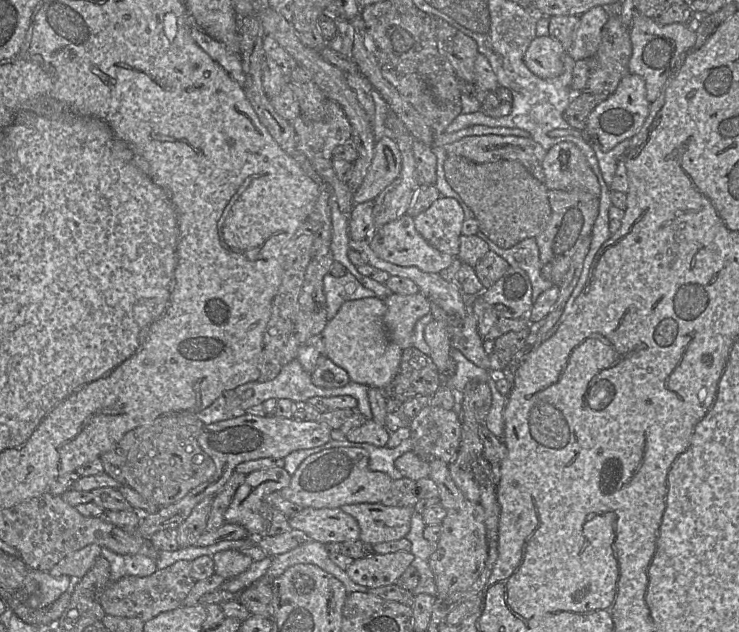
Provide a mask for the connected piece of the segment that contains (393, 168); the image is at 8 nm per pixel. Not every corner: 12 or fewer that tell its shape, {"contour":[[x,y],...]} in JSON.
{"contour":[[383,137],[354,206],[373,201],[401,171],[395,140]]}

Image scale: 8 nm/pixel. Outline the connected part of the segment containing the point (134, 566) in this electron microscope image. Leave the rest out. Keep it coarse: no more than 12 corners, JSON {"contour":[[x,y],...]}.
{"contour":[[108,548],[101,555],[110,564],[110,583],[127,576],[150,576],[155,559],[121,555]]}

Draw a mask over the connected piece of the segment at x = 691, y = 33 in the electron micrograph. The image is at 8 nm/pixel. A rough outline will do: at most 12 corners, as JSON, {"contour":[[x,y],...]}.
{"contour":[[635,9],[629,72],[652,103],[696,42],[694,28]]}

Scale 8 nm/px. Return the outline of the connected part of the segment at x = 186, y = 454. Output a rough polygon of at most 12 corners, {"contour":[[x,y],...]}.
{"contour":[[180,414],[130,430],[103,473],[158,510],[215,474]]}

